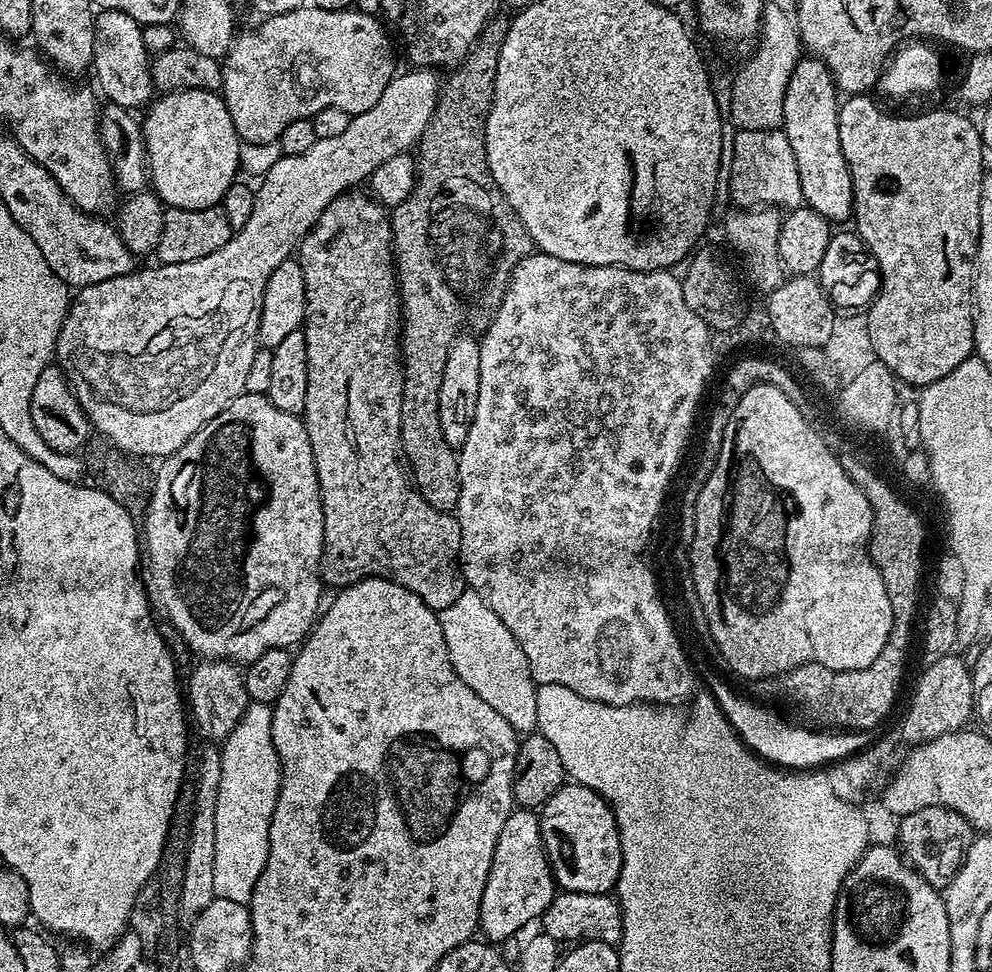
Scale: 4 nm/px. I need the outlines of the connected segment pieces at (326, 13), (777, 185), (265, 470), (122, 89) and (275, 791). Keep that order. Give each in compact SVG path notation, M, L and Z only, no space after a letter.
M305 6L298 10L290 10L286 14L263 17L259 22L261 24L257 28L252 28L249 32L241 31L233 39L232 49L229 50L227 56L222 61L222 82L220 83L220 88L222 89L226 106L230 110L230 118L234 122L234 130L240 135L240 139L245 145L268 144L271 140L272 143L279 141L282 130L286 130L286 126L290 126L290 122L309 119L314 114L318 114L318 110L326 110L327 108L346 110L349 117L362 114L366 110L370 110L370 106L374 106L374 102L378 102L378 98L382 98L386 86L393 78L392 44L388 41L387 34L380 29L381 21L376 16L362 14L355 10L322 10L321 8Z
M783 129L736 130L730 142L730 194L737 207L775 207L791 210L803 203L793 147Z
M245 392L244 395L234 398L234 402L230 402L230 406L226 406L226 410L222 410L222 414L218 414L213 420L206 422L206 426L199 428L174 454L163 457L161 464L164 465L160 469L155 469L152 482L152 497L148 503L148 511L145 512L142 521L142 533L144 535L142 579L144 593L148 595L148 603L152 605L159 615L161 612L172 623L173 630L188 643L190 651L197 652L197 657L206 660L230 660L237 666L247 666L255 662L256 659L261 658L262 654L265 654L268 650L274 650L275 648L291 649L293 646L299 645L304 637L311 632L312 626L322 608L322 600L320 604L320 588L322 589L322 561L324 559L324 515L322 514L322 502L320 501L320 487L318 486L318 474L314 466L314 450L310 450L310 438L306 434L303 419L294 414L286 414L286 410L278 410L278 406L274 406L274 402L270 402L267 395L259 396L253 392Z
M100 10L95 17L91 71L96 72L96 80L100 83L99 95L110 104L129 110L143 109L152 103L154 89L150 54L142 42L142 25L134 22L130 14L122 14L122 10Z
M249 703L242 718L238 718L238 726L223 740L219 754L222 782L218 782L218 806L214 810L214 890L217 896L230 898L230 902L247 904L268 861L270 822L280 793L280 759L278 750L274 750L272 705Z

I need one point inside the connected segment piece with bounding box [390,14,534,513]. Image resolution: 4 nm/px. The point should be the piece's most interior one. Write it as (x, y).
(455, 240)

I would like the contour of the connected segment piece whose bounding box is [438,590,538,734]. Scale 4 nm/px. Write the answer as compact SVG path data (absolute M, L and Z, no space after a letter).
M471 590L464 591L452 606L446 606L438 615L442 634L446 634L446 650L450 650L450 662L458 678L462 678L462 682L482 698L482 702L498 710L517 734L537 731L538 685L532 679L526 654L522 654L522 646L518 646L518 638L506 630L506 622L502 622L502 618L482 602L477 592Z

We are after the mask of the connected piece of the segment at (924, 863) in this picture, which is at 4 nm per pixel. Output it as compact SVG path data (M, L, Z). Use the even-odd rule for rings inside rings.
M926 806L900 817L895 843L908 865L914 869L932 888L943 889L954 878L966 858L966 850L972 845L974 829L972 823L962 814L942 806Z

